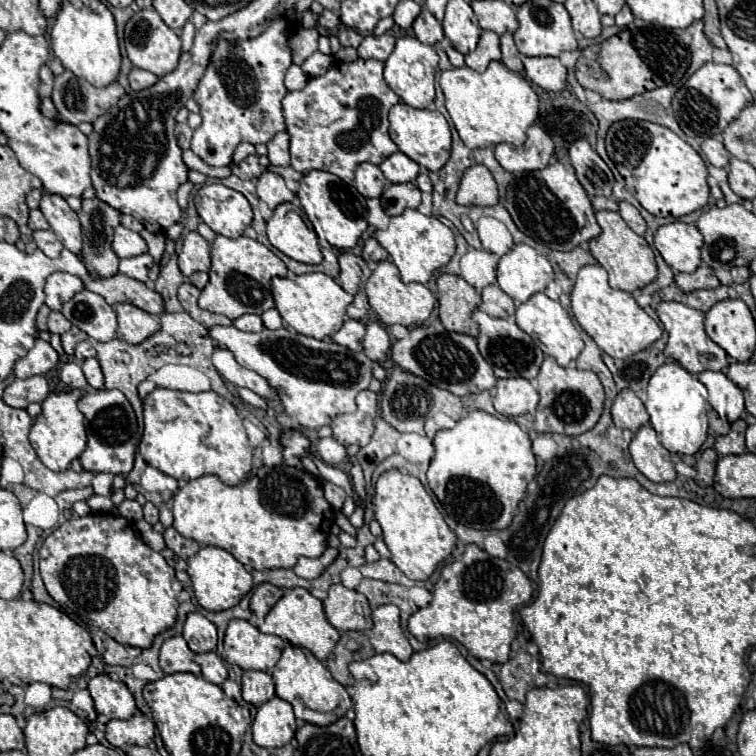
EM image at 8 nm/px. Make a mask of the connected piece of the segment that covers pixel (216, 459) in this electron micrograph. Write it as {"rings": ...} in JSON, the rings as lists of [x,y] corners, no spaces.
{"rings":[[[156,388],[144,400],[144,434],[138,446],[146,464],[158,468],[160,472],[176,478],[176,480],[194,480],[206,474],[218,476],[224,484],[236,486],[240,484],[252,470],[252,446],[248,442],[242,418],[236,408],[220,398],[216,392],[180,392],[168,388]]]}

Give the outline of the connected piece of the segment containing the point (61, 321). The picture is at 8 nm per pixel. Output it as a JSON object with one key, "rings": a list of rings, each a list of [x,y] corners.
{"rings":[[[50,312],[48,316],[48,330],[54,332],[54,334],[64,334],[72,328],[72,324],[64,318],[62,312]]]}

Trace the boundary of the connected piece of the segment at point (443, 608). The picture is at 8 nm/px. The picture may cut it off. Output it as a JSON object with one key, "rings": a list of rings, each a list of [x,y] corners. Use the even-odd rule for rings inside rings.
{"rings":[[[468,544],[460,560],[442,568],[442,576],[434,586],[434,600],[410,616],[408,630],[420,642],[438,636],[454,638],[474,658],[504,664],[510,656],[510,644],[516,638],[514,610],[530,598],[532,584],[520,568],[486,554],[476,544]]]}

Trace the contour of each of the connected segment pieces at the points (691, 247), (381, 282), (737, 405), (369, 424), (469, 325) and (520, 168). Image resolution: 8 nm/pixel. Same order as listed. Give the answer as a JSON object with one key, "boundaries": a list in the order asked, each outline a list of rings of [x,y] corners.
{"boundaries":[[[[672,222],[660,226],[654,236],[654,246],[670,264],[670,268],[678,272],[694,272],[700,266],[700,248],[702,234],[694,224]]],[[[390,260],[378,262],[376,270],[368,278],[366,294],[368,294],[370,306],[376,310],[376,314],[380,316],[380,320],[386,326],[392,326],[392,324],[404,324],[404,326],[422,324],[422,322],[428,320],[428,316],[430,316],[430,312],[432,312],[432,308],[436,304],[434,294],[424,284],[404,284],[400,280],[398,268]]],[[[702,372],[698,380],[708,390],[708,402],[726,422],[736,422],[744,410],[744,392],[724,372]]],[[[362,390],[356,396],[356,406],[358,406],[356,412],[340,414],[330,424],[334,440],[340,442],[342,446],[350,446],[350,444],[366,446],[372,438],[374,418],[378,412],[378,396],[370,390]]],[[[440,274],[438,276],[438,308],[440,320],[448,332],[478,334],[478,324],[470,318],[480,304],[480,294],[460,276]]],[[[540,126],[528,128],[528,140],[522,146],[502,142],[496,144],[494,148],[494,156],[498,164],[510,174],[542,170],[548,166],[552,154],[554,154],[554,142]]]]}

